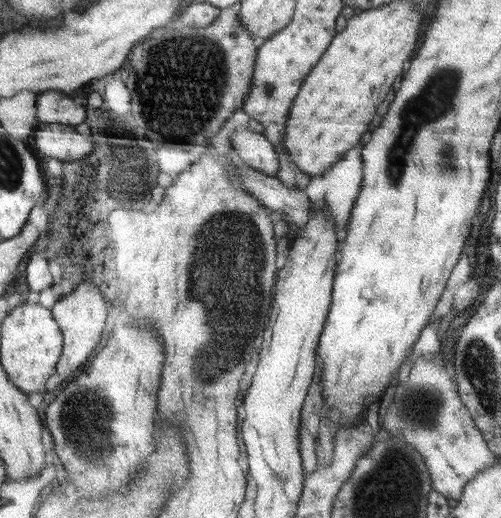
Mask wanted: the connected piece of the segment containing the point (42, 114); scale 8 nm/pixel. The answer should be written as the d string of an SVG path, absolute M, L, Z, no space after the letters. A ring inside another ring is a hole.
M55 90L39 94L37 108L39 108L39 122L41 124L79 126L89 116L85 106L81 106L81 98L77 100L77 96L67 96L63 92L55 92Z

